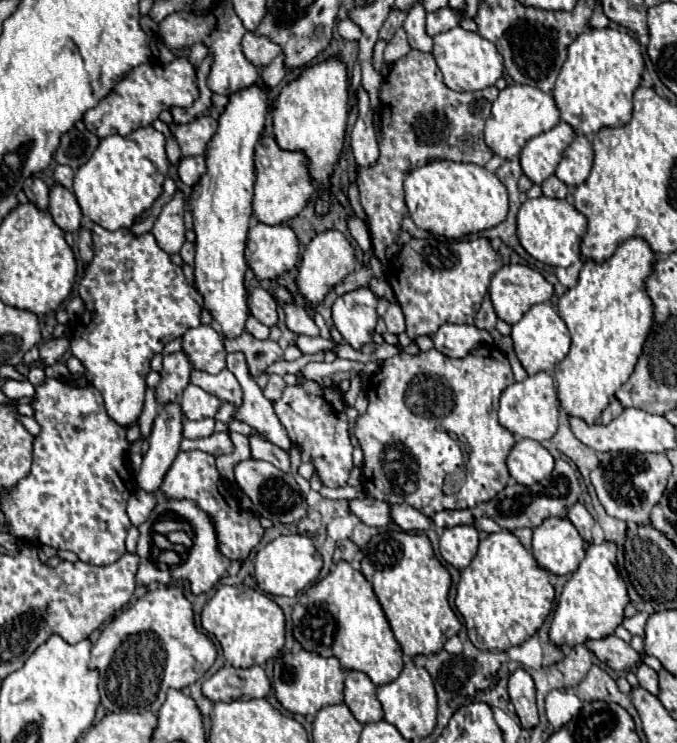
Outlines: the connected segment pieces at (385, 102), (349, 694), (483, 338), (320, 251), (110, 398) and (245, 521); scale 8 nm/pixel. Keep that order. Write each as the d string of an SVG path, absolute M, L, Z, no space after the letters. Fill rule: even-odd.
M410 51L390 67L380 89L380 159L374 167L358 173L360 203L368 215L368 229L376 257L386 259L384 249L398 239L400 223L408 213L402 183L412 169L440 159L486 165L492 157L492 151L484 143L482 129L498 93L496 87L476 93L448 89L430 53Z
M346 671L344 681L344 703L352 711L352 715L362 723L382 721L382 705L376 699L376 687L366 673Z
M442 325L434 333L434 347L436 351L444 353L446 357L462 359L474 349L482 347L484 343L492 343L492 335L488 331L480 331L472 325Z
M340 231L318 233L310 241L310 245L304 249L302 261L298 267L296 287L298 287L300 297L304 299L304 303L308 303L312 307L320 307L322 301L326 299L326 293L330 293L330 289L334 289L336 285L340 285L344 281L344 277L354 271L354 267L356 267L354 249Z
M100 225L92 229L94 241L94 259L86 269L86 275L80 281L80 297L86 305L84 315L80 317L80 327L74 329L70 339L70 351L78 357L86 369L86 379L102 393L106 411L112 421L130 429L138 423L144 393L146 393L146 375L150 373L150 359L162 353L168 341L182 337L188 329L200 325L202 315L202 295L190 285L182 273L182 267L170 261L170 255L164 253L152 233L140 237L132 235L128 229L106 231Z
M188 451L178 453L172 467L168 469L164 483L160 487L166 499L190 499L194 501L212 521L216 537L218 537L218 549L224 557L230 561L246 561L250 551L260 543L264 537L264 527L260 525L260 517L256 513L250 513L240 507L238 498L233 495L223 478L216 469L216 461L210 453L204 451ZM234 501L234 503L228 503Z

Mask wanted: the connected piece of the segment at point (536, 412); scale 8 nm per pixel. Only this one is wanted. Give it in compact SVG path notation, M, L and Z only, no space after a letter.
M536 373L526 377L520 383L512 383L502 391L498 421L510 433L518 437L528 437L534 441L548 441L556 433L558 427L558 399L556 399L556 385L548 373Z

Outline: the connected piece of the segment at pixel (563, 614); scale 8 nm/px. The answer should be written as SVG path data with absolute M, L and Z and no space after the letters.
M588 545L586 557L564 585L550 625L550 641L558 647L584 645L590 639L604 639L624 621L624 607L630 603L626 583L616 571L616 545Z

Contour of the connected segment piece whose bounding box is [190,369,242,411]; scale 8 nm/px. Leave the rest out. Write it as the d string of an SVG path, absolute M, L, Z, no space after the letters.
M222 369L218 375L210 375L204 371L194 371L190 381L198 387L202 387L204 391L208 391L210 395L218 397L222 403L230 403L236 411L242 405L242 389L236 381L236 377L228 371Z

